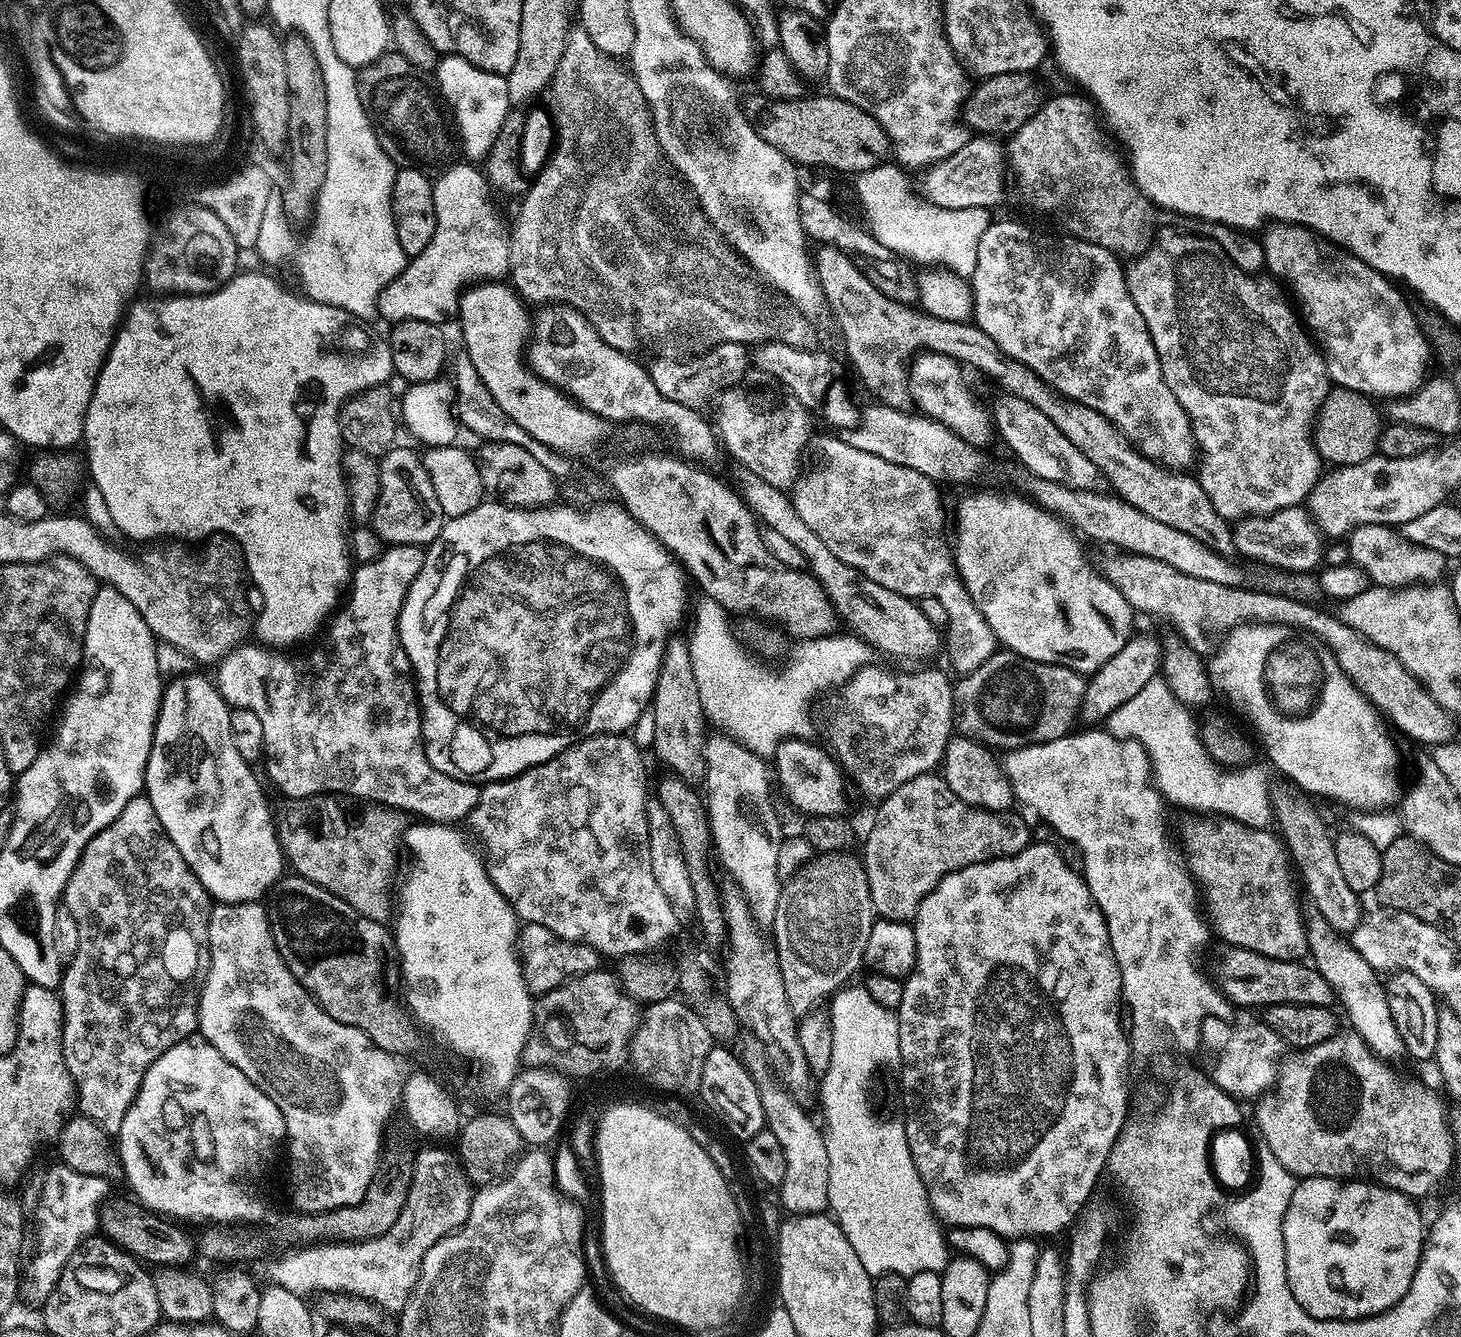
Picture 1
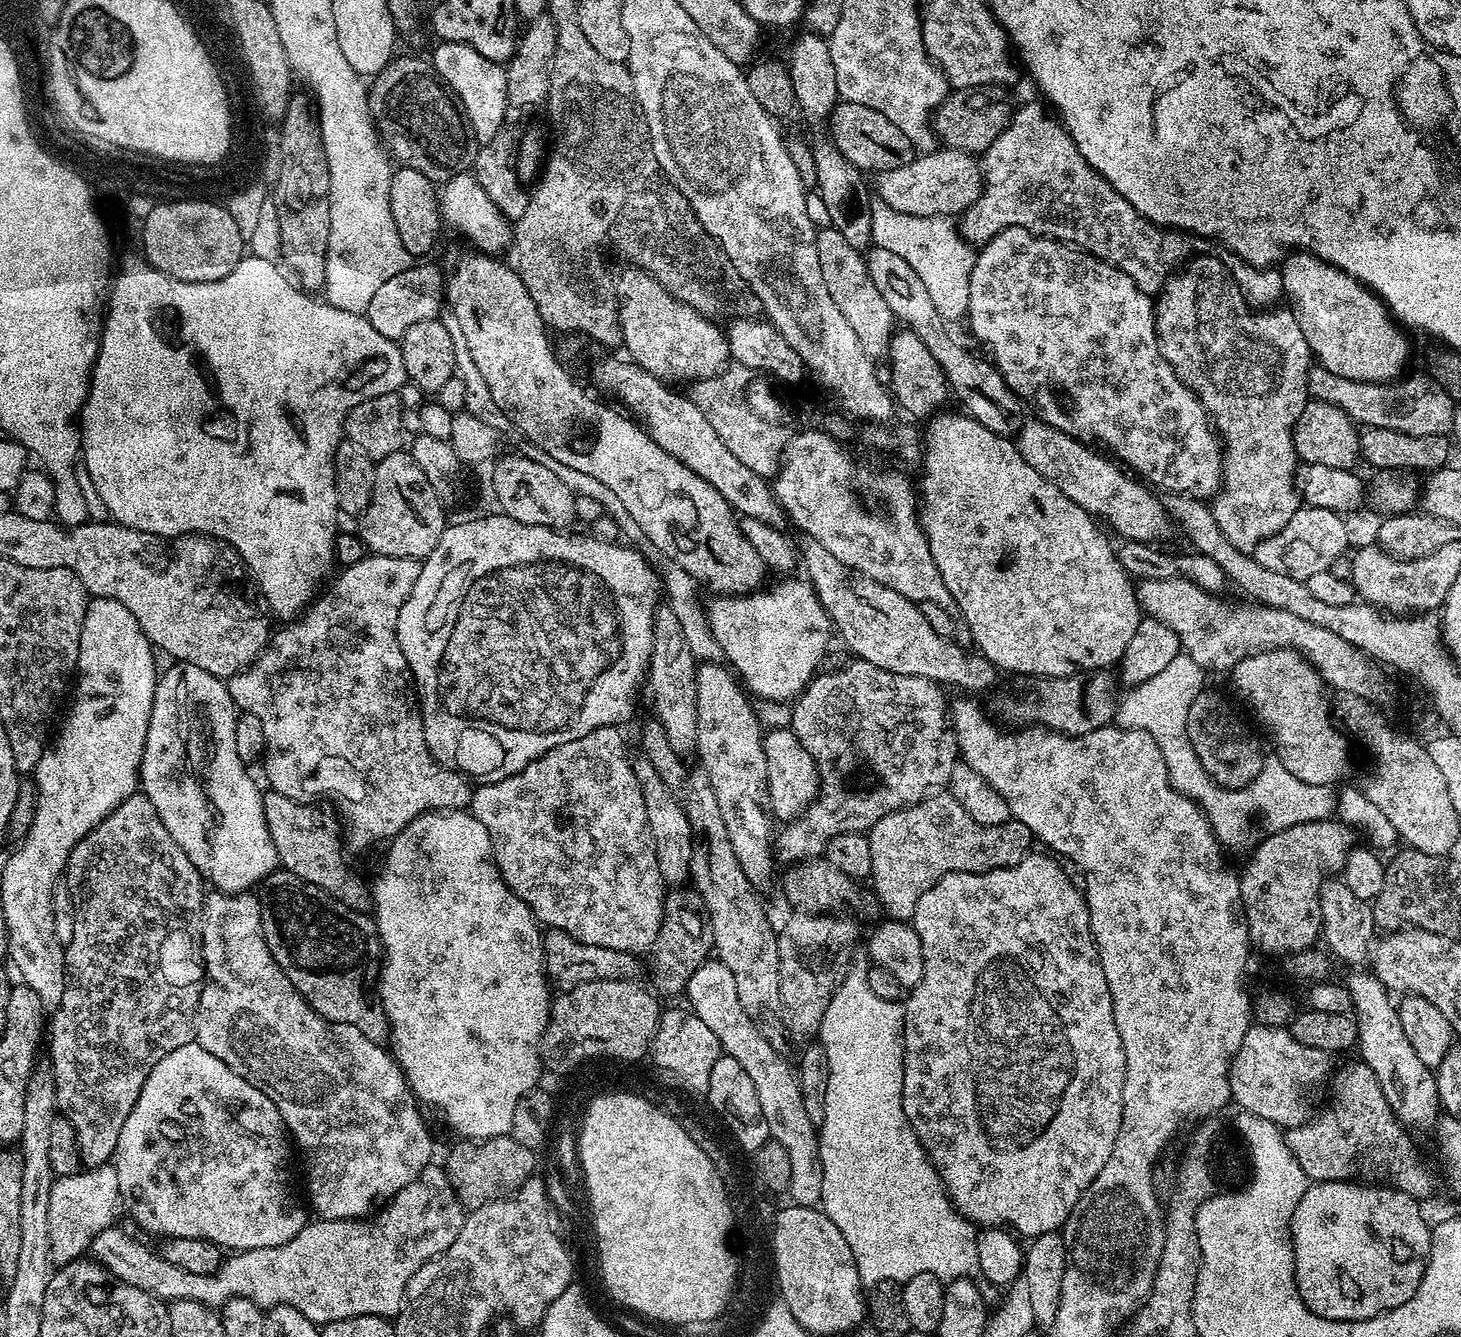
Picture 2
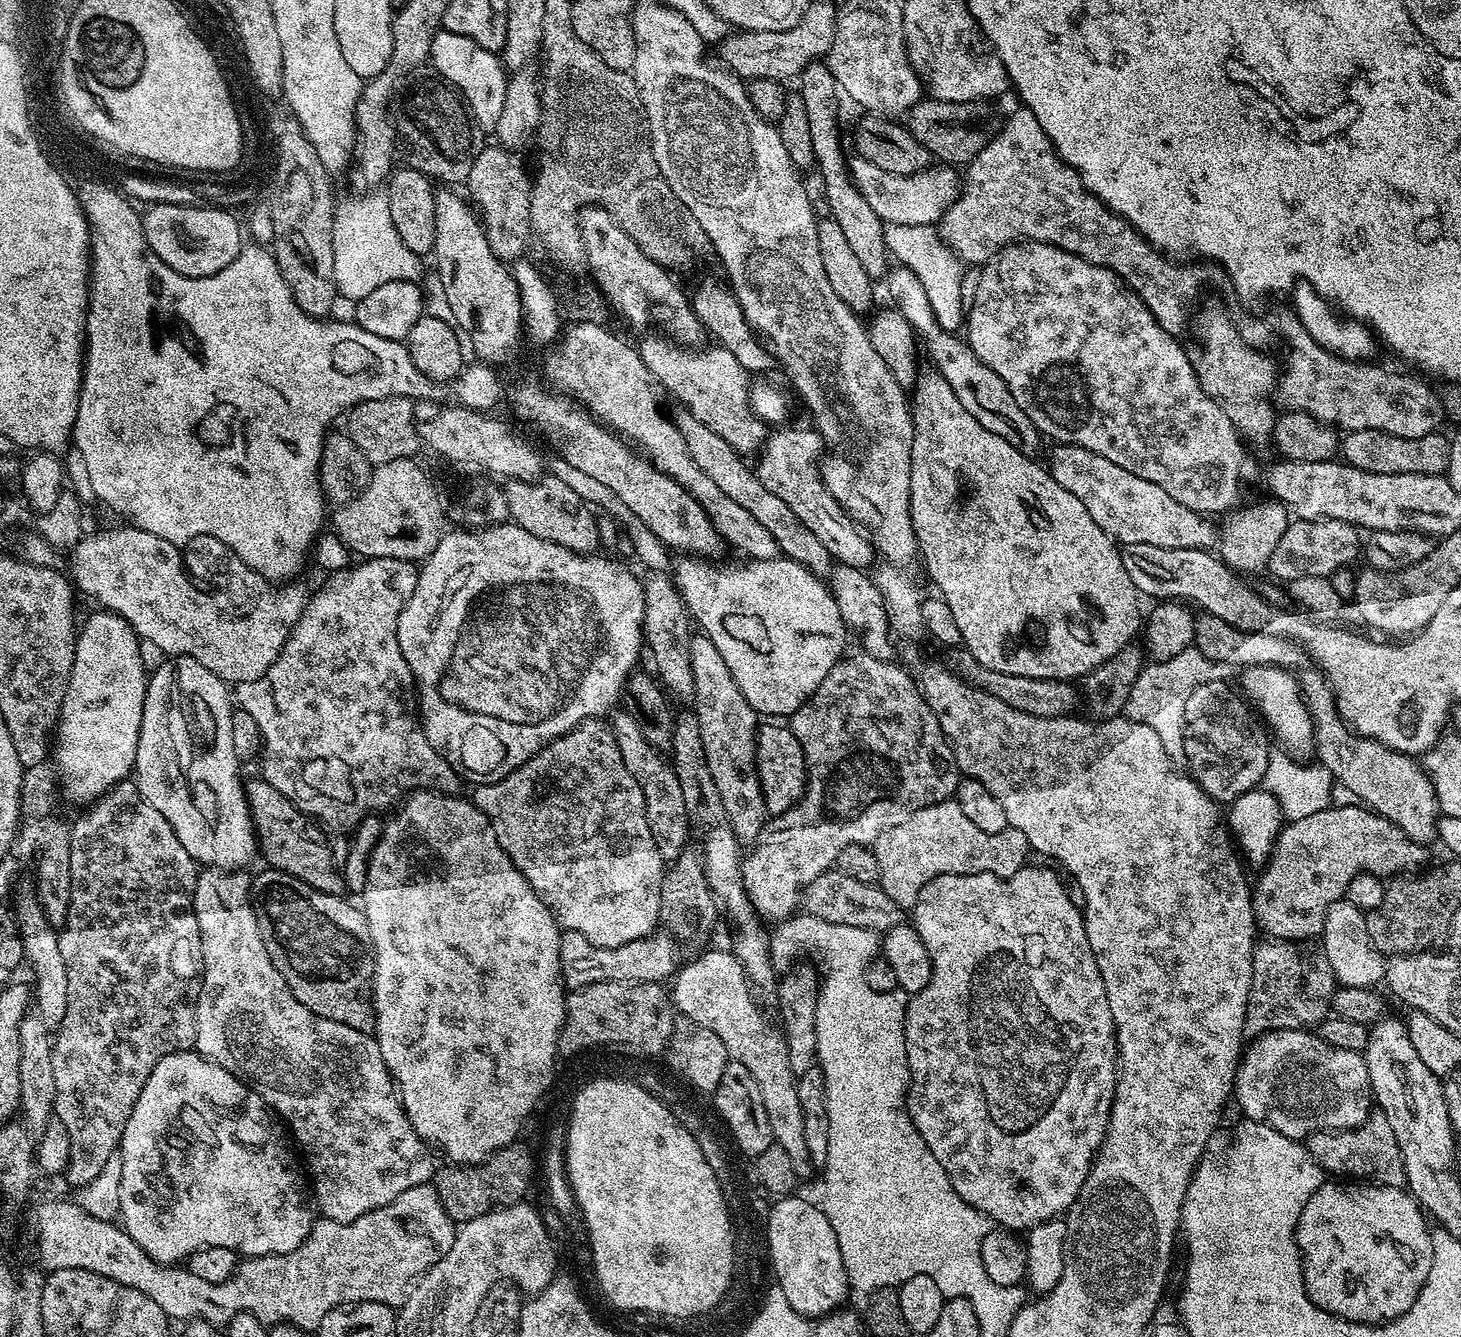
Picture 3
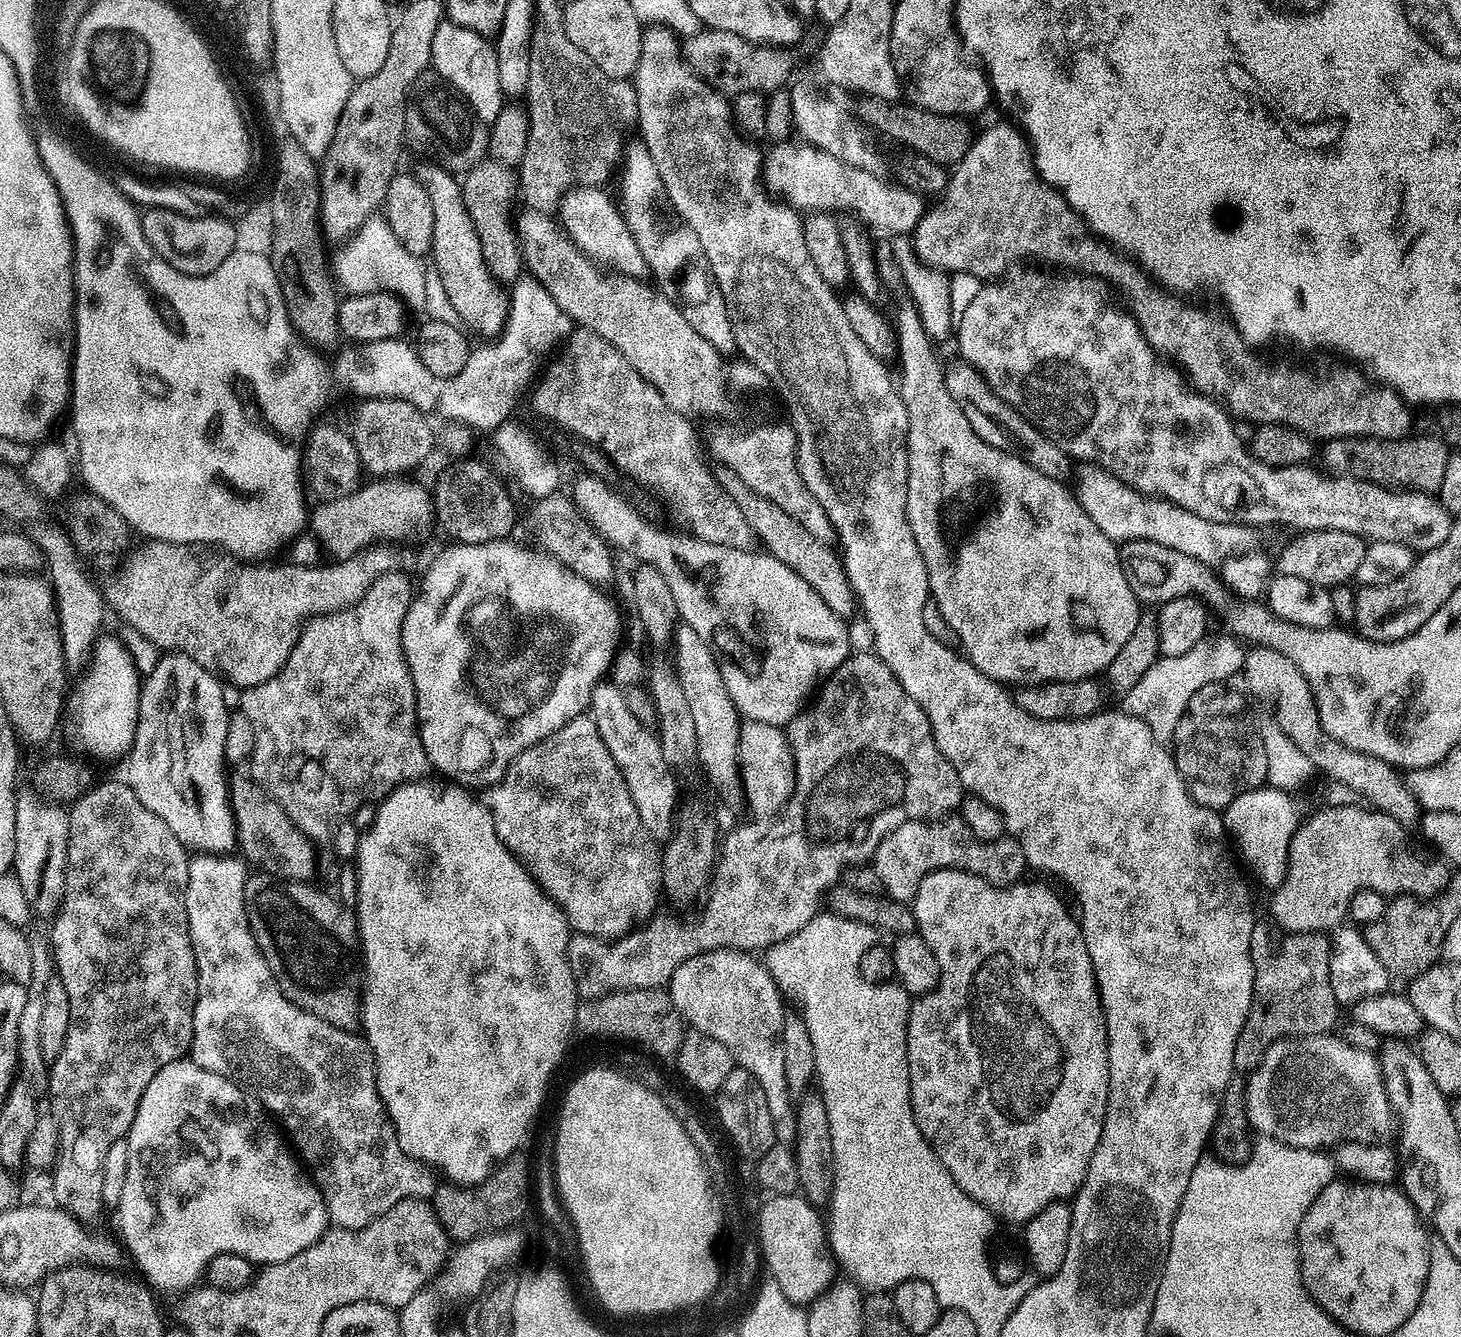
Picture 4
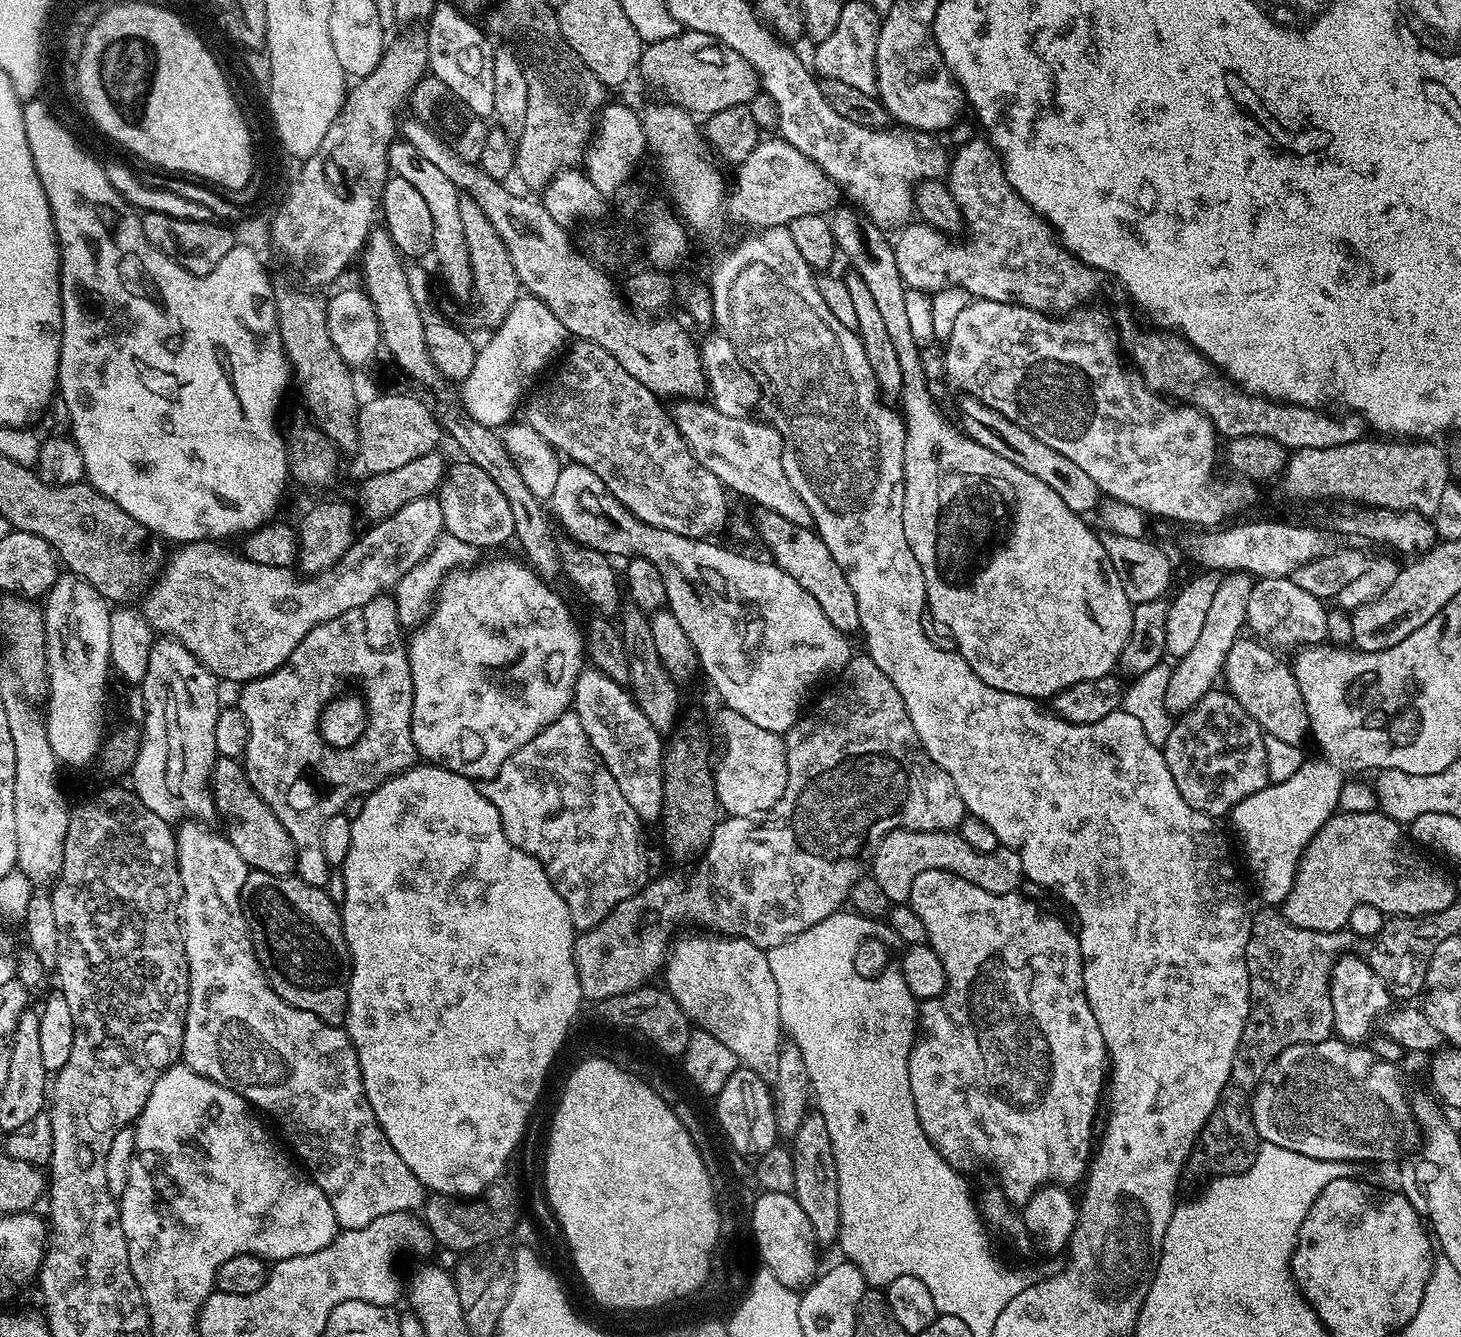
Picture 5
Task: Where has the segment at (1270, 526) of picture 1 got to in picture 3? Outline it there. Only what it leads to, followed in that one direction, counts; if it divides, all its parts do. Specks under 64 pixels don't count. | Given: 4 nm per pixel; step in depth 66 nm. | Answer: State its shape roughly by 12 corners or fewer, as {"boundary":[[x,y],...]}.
{"boundary":[[1297,520],[1268,559],[1280,582],[1329,577],[1362,552],[1356,525]]}

